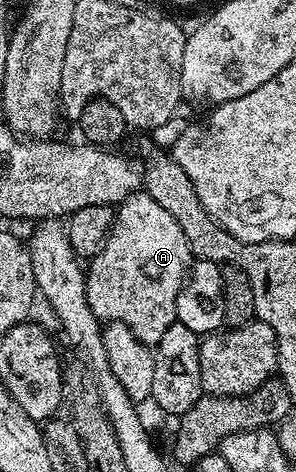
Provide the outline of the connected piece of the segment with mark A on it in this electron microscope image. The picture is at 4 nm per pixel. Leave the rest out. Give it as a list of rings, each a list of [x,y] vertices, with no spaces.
[[[135,192],[121,203],[117,207],[114,215],[114,227],[110,230],[108,240],[104,244],[104,248],[98,254],[93,255],[91,266],[88,266],[88,277],[86,279],[87,284],[87,298],[91,305],[92,310],[95,312],[95,316],[99,320],[105,320],[109,322],[123,322],[133,330],[135,336],[137,336],[145,344],[157,344],[159,340],[164,336],[164,332],[168,332],[168,328],[175,322],[178,317],[176,312],[176,304],[174,303],[178,299],[178,294],[182,291],[182,283],[186,281],[190,267],[192,265],[192,255],[190,253],[190,242],[184,234],[184,228],[180,228],[180,224],[176,220],[176,216],[172,216],[171,212],[166,211],[160,206],[160,204],[152,198],[147,192]]]

